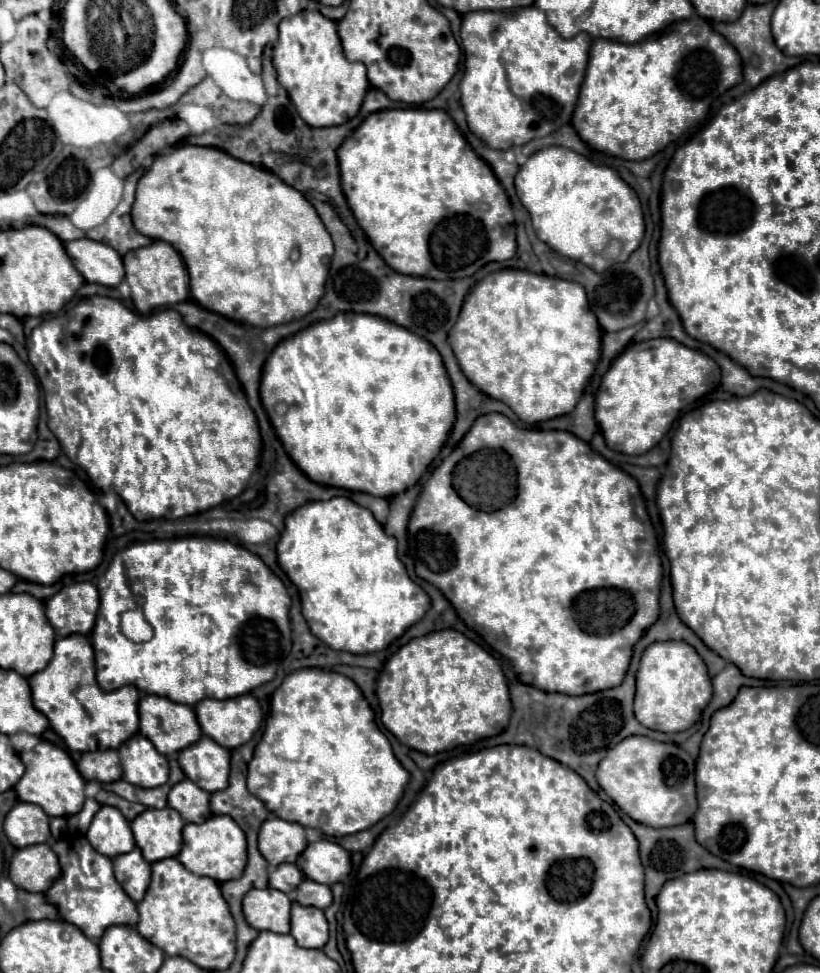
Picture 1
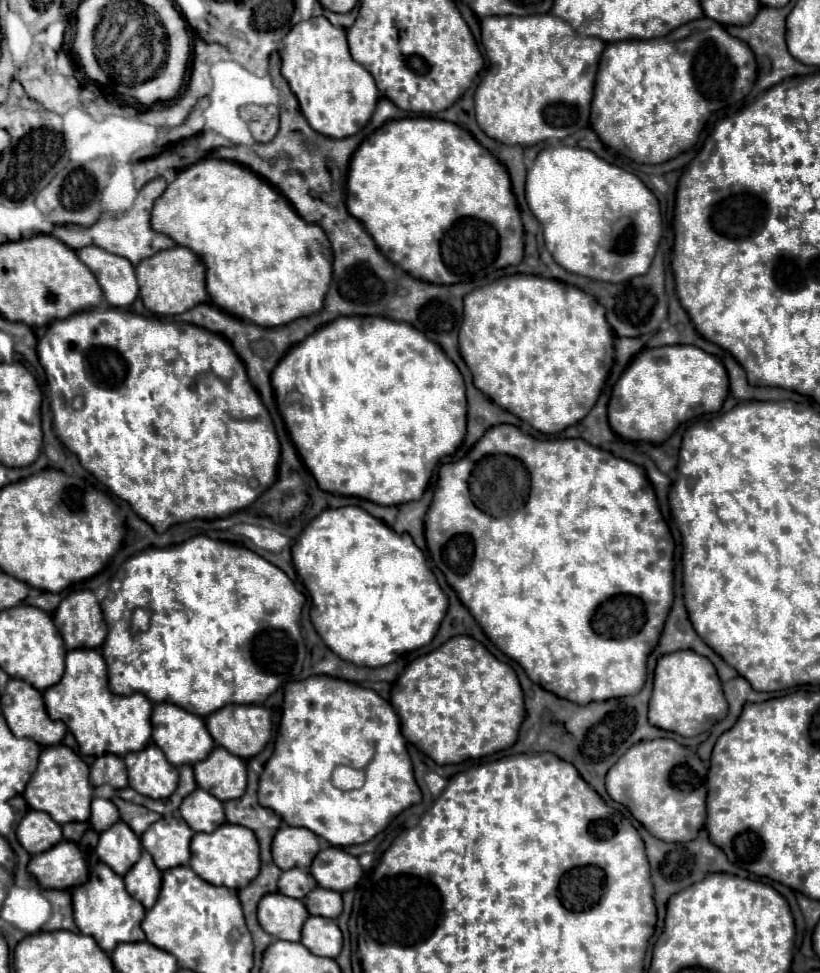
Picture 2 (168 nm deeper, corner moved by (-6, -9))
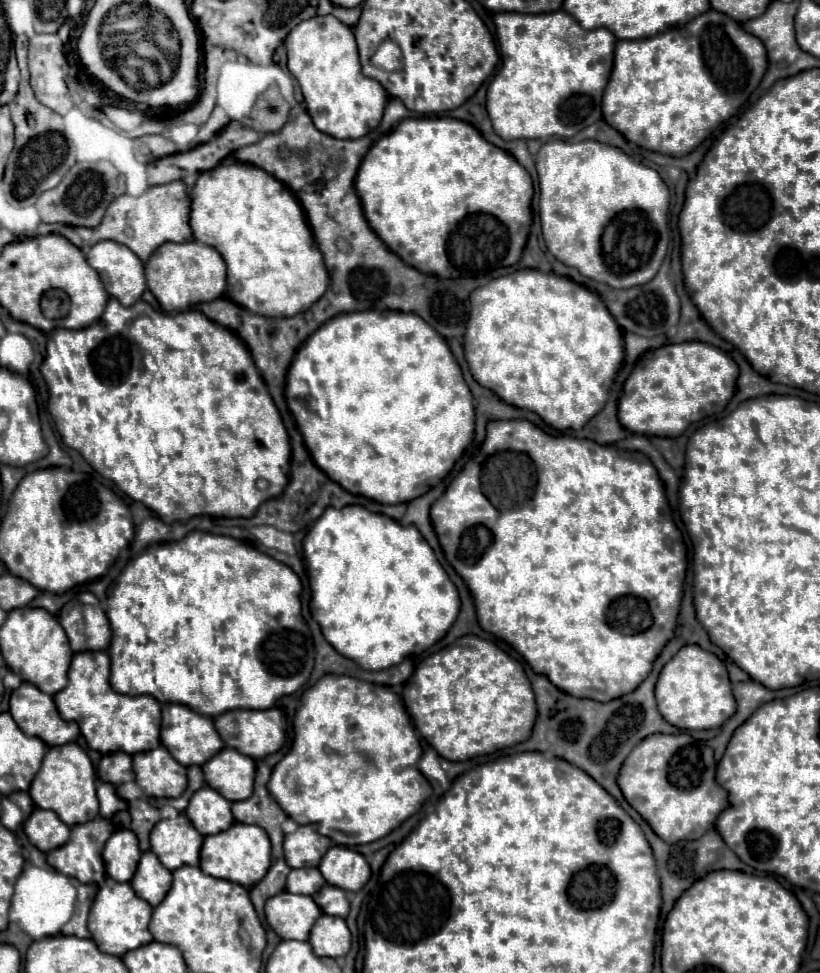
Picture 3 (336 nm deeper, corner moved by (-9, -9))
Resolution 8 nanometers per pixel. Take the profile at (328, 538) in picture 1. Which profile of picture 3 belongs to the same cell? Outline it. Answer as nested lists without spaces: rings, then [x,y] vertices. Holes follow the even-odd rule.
[[[346,506],[342,510],[326,508],[306,534],[302,548],[308,562],[312,618],[340,654],[366,670],[384,670],[400,664],[410,654],[422,654],[446,636],[460,612],[456,586],[416,526],[404,528],[390,516],[374,514],[364,506]]]

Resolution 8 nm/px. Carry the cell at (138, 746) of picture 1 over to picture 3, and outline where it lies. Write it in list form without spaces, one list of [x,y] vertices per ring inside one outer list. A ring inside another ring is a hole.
[[[164,746],[132,756],[136,784],[146,796],[180,798],[186,790],[186,768],[178,764]]]

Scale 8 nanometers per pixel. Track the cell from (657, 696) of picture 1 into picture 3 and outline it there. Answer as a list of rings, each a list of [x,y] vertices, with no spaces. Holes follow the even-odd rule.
[[[696,644],[680,648],[662,668],[656,684],[656,702],[664,720],[688,730],[718,728],[736,712],[736,700],[726,666],[712,652],[706,652]]]

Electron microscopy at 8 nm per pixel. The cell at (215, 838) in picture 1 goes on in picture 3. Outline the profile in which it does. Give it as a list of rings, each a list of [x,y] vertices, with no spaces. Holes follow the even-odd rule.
[[[236,822],[228,830],[204,838],[204,846],[200,852],[200,868],[208,876],[232,880],[236,884],[250,888],[264,878],[264,874],[270,868],[270,858],[272,858],[272,848],[264,828]]]

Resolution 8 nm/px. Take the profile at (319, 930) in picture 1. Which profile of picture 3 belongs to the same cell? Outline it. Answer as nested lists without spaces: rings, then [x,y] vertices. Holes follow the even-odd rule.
[[[322,914],[320,920],[316,920],[308,942],[312,944],[316,956],[346,956],[350,950],[350,930],[346,926],[346,920]]]

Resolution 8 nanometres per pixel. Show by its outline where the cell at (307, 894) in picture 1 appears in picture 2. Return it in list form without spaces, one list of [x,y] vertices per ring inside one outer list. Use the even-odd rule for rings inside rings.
[[[319,886],[313,888],[313,892],[309,892],[309,896],[303,898],[303,904],[309,914],[325,916],[325,918],[337,918],[343,910],[341,894],[333,892],[333,890],[319,888]]]

